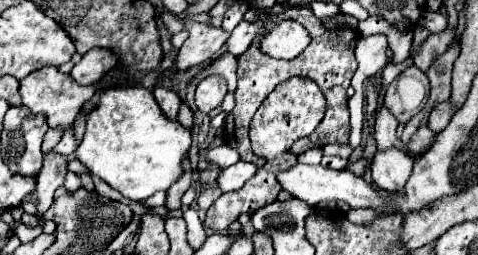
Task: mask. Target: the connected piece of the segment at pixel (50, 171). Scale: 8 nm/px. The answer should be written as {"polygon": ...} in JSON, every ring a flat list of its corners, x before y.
{"polygon":[[47,152,43,156,43,168,37,174,37,194,39,194,39,204,37,210,39,214,47,212,49,206,53,204,53,194,59,186,63,186,63,180,67,176,67,156,65,154,57,154,57,152]]}

